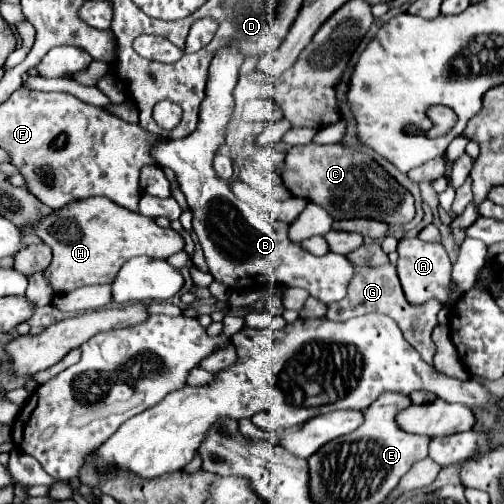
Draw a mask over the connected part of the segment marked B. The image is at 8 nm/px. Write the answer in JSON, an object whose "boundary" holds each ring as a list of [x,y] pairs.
{"boundary":[[[224,47],[222,51],[218,51],[210,65],[206,99],[202,103],[198,129],[192,135],[178,141],[154,143],[150,153],[154,155],[160,167],[174,169],[178,183],[188,199],[188,207],[194,211],[192,229],[198,235],[200,247],[208,263],[208,273],[214,277],[214,281],[220,281],[222,285],[234,291],[240,287],[240,279],[266,275],[280,285],[302,287],[326,305],[340,301],[346,295],[346,287],[354,275],[350,261],[336,253],[316,257],[304,251],[300,245],[290,243],[288,223],[278,221],[268,213],[254,211],[248,203],[240,201],[230,191],[228,181],[216,177],[216,171],[212,167],[214,155],[220,149],[220,145],[232,143],[232,137],[224,137],[224,129],[236,113],[232,91],[236,87],[238,69],[242,61],[242,55],[234,47]]]}

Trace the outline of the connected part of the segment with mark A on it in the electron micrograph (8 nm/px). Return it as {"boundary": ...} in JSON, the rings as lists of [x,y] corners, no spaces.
{"boundary":[[[418,237],[412,239],[400,239],[398,243],[398,277],[404,289],[404,295],[408,303],[412,305],[422,305],[428,299],[438,299],[442,307],[448,307],[448,295],[450,295],[450,273],[452,273],[452,263],[448,259],[446,249],[440,243],[426,243]]]}

